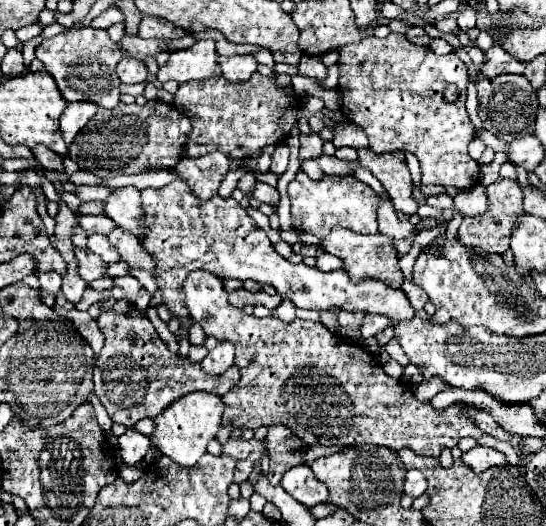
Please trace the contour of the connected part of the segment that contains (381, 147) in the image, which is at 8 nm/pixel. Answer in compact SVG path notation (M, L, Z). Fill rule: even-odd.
M389 34L387 38L367 36L359 44L349 44L339 50L339 90L341 90L341 110L345 120L355 122L369 138L369 148L377 154L405 150L419 158L421 164L421 184L441 184L455 186L459 190L473 188L479 182L479 164L469 156L467 146L475 138L475 126L465 110L467 98L467 68L455 52L437 56L429 46L411 44L403 34ZM447 84L457 84L461 96L457 102L443 102L443 88Z

